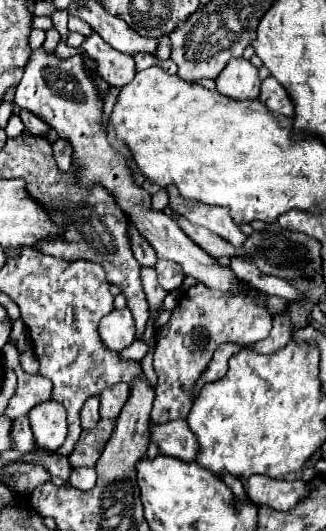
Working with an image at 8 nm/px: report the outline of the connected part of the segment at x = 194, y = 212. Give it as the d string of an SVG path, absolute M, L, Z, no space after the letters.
M179 195L173 197L173 205L175 205L175 209L179 209L179 213L191 215L191 223L207 227L209 231L217 233L219 237L223 237L225 241L229 241L235 247L245 245L247 235L241 231L241 227L237 223L233 223L229 209L201 205L201 203L195 203L195 201L183 201Z

